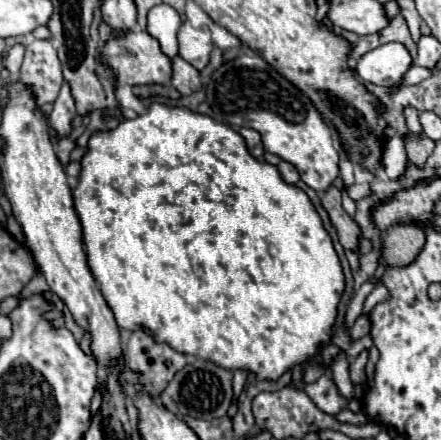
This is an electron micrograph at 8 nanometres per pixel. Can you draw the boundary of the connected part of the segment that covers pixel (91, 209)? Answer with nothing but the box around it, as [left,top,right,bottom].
[73,104,345,380]

